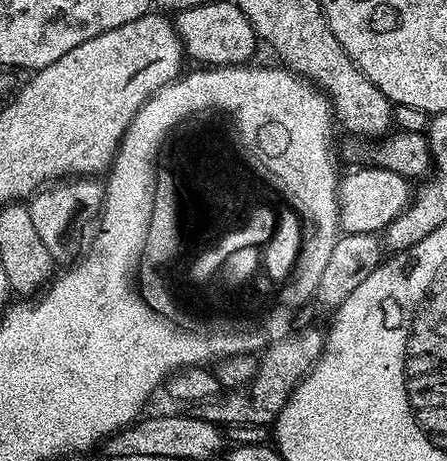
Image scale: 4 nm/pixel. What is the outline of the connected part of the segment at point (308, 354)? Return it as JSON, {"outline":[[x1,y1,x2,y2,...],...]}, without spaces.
{"outline":[[305,326,299,330,272,343,260,355,257,377,252,387,253,398,249,392,229,392,224,395,225,402,210,400,200,403,195,410,196,417,229,426,269,426,276,423,279,412,283,412,283,408,289,403,293,389,321,359,325,347,325,334,322,331,317,331,313,326]]}

